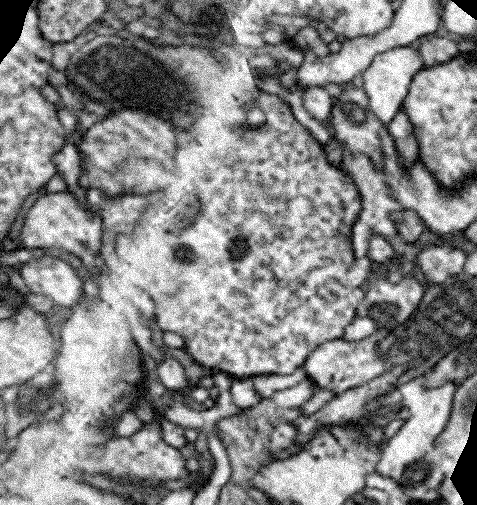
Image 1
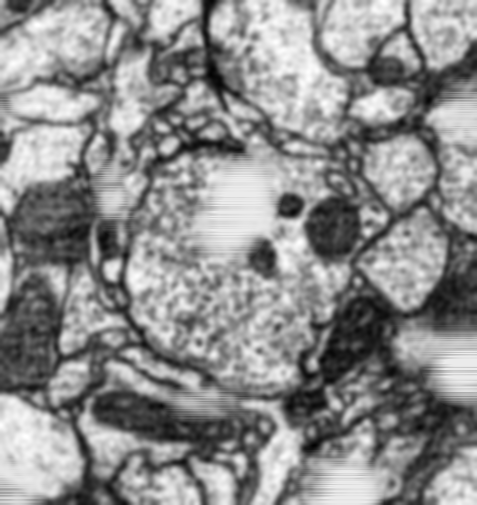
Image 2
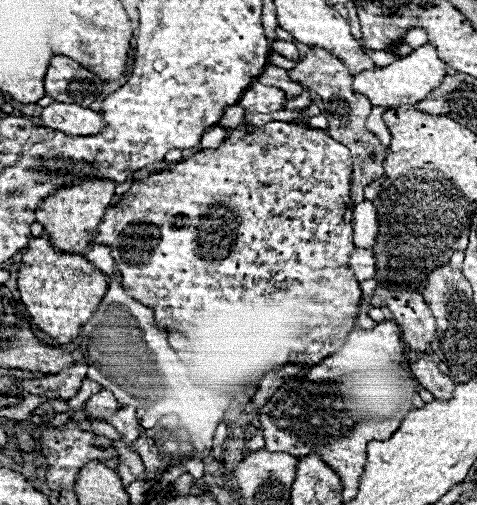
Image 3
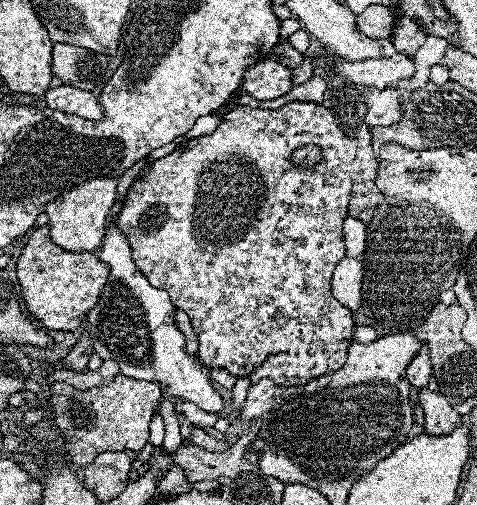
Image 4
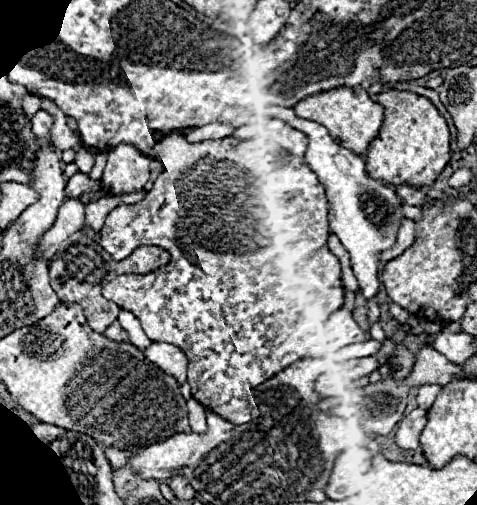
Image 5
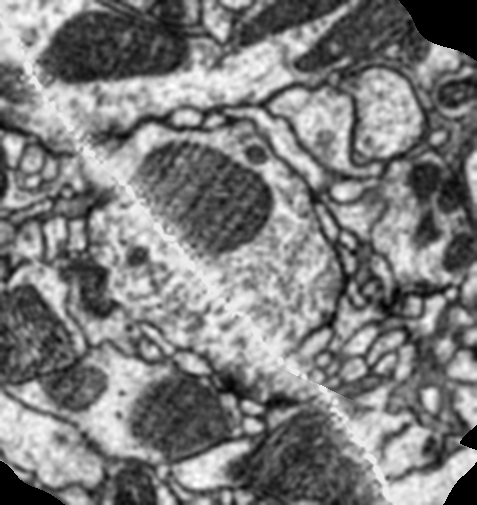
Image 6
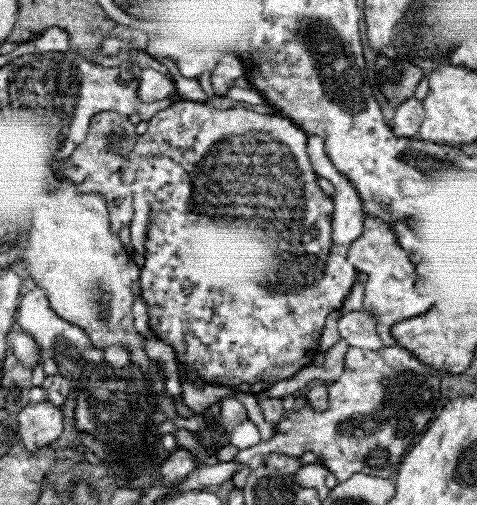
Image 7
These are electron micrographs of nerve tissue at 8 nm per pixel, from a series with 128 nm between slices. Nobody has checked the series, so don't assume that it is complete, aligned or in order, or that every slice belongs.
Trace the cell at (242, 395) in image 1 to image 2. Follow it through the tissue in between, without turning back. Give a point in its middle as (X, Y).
(168, 148)

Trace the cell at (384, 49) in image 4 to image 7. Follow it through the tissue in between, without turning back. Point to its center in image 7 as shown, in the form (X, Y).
(47, 102)

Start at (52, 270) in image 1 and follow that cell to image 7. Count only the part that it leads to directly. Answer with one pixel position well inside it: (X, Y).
(409, 117)

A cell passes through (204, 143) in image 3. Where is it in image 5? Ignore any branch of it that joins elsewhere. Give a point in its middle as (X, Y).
(213, 131)

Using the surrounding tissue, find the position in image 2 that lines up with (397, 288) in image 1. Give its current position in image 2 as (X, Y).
(84, 329)

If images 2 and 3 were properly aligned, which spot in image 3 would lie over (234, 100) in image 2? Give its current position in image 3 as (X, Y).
(231, 112)

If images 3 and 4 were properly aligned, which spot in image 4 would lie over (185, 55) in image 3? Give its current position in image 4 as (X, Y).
(192, 38)

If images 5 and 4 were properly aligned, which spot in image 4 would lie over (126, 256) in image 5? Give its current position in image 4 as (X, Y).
(320, 141)

